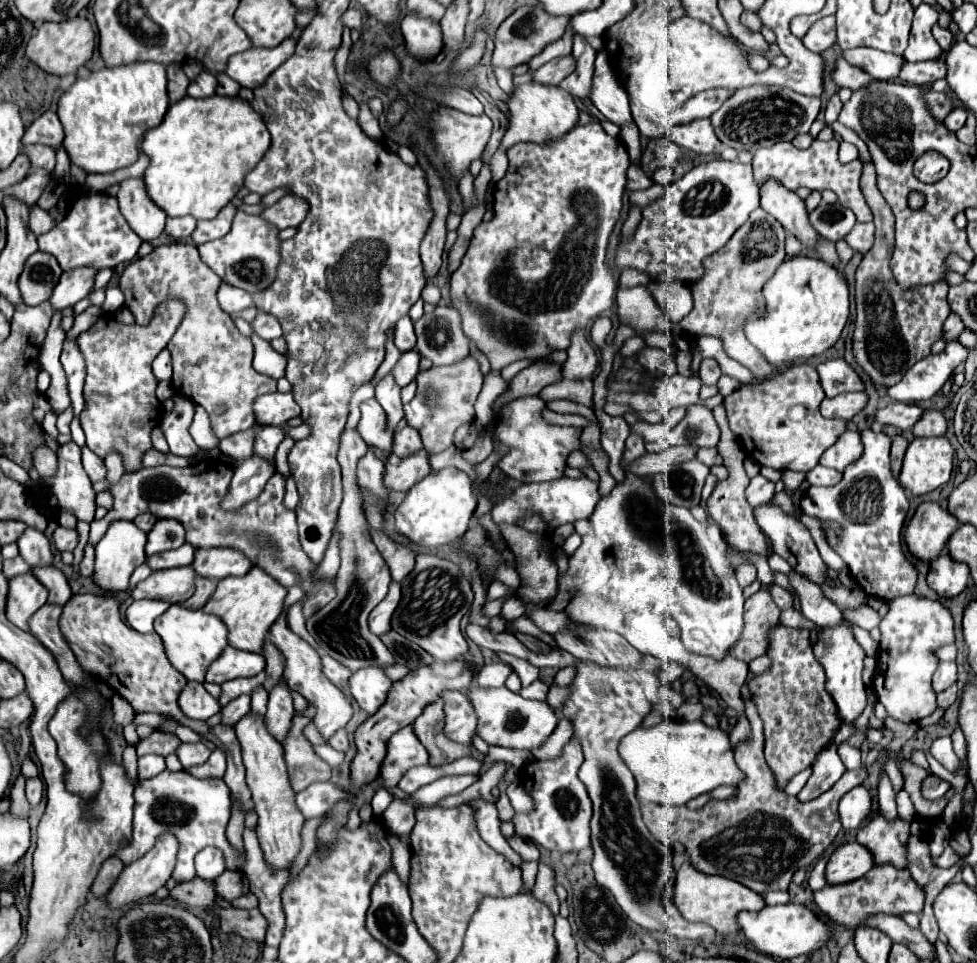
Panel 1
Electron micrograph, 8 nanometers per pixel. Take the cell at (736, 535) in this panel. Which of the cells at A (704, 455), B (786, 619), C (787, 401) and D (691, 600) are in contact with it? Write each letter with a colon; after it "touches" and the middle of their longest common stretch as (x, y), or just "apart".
A: touches (720, 455)
B: apart
C: touches (732, 430)
D: touches (729, 565)

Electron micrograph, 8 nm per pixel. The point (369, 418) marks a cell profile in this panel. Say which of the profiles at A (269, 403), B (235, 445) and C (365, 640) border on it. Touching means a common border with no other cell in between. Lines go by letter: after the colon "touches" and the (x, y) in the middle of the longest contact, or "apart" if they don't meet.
A: apart
B: apart
C: touches (361, 436)

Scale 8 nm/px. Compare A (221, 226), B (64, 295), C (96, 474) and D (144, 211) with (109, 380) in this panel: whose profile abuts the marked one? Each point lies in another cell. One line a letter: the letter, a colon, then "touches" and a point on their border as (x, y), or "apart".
A: apart
B: apart
C: touches (93, 451)
D: apart

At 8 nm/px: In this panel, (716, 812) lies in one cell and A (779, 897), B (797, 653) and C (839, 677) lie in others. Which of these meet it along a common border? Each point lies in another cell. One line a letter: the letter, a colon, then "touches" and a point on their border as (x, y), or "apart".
A: touches (773, 889)
B: touches (763, 747)
C: apart

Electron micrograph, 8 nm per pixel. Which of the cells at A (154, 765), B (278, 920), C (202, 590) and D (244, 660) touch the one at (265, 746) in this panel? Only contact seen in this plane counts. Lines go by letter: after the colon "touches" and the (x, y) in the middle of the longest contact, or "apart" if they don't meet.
A: apart
B: touches (263, 853)
C: apart
D: apart

